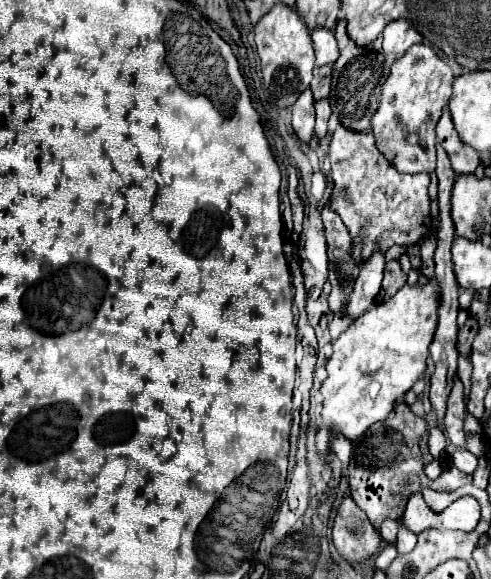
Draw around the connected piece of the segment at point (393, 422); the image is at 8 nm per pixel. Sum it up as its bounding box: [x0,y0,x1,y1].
[348,400,430,528]

